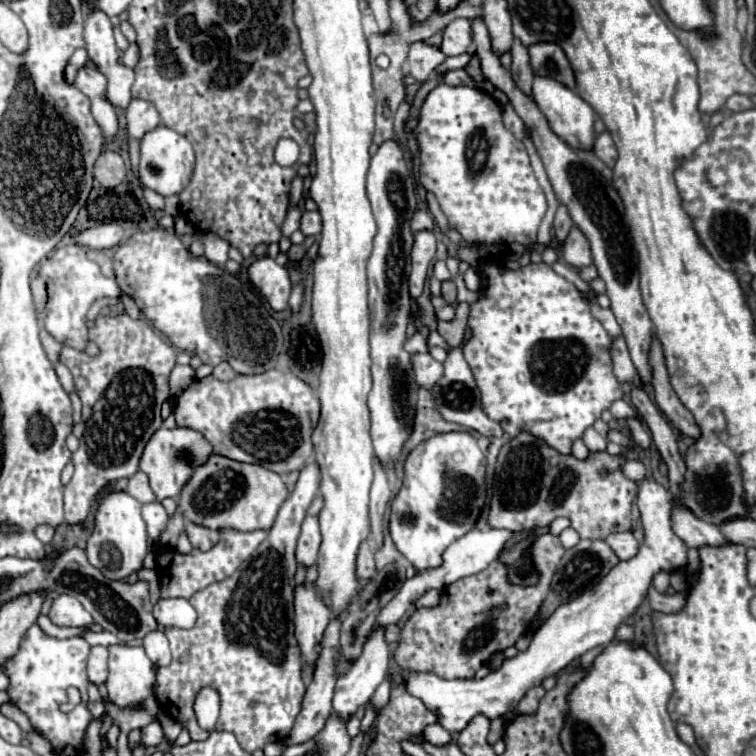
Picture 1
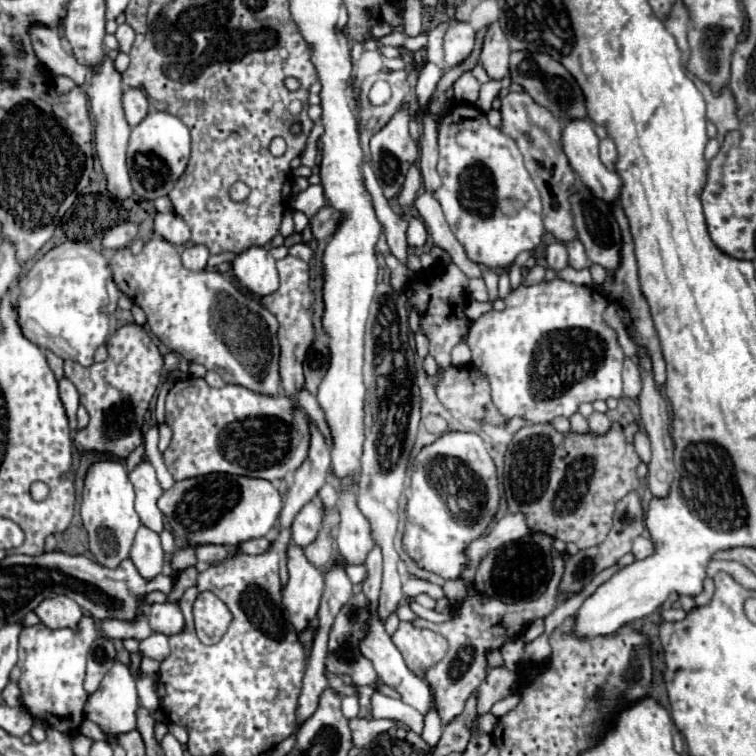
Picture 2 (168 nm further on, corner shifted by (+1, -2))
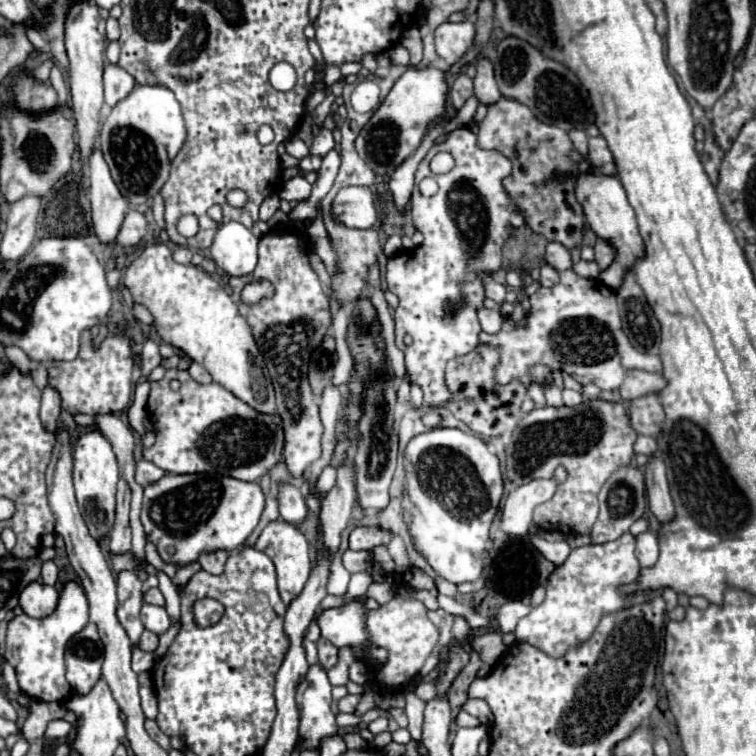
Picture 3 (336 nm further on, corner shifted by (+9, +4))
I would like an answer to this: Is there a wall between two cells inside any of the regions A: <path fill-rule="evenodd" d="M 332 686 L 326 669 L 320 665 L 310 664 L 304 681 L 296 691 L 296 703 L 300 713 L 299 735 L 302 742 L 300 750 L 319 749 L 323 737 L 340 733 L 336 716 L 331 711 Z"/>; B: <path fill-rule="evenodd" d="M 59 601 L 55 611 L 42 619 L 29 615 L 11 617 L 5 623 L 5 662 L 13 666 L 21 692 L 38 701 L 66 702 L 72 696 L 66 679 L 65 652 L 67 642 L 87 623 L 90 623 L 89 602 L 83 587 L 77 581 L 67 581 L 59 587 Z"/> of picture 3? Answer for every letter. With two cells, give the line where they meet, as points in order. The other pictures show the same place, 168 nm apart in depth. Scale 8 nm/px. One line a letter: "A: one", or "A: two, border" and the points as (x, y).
A: one
B: one

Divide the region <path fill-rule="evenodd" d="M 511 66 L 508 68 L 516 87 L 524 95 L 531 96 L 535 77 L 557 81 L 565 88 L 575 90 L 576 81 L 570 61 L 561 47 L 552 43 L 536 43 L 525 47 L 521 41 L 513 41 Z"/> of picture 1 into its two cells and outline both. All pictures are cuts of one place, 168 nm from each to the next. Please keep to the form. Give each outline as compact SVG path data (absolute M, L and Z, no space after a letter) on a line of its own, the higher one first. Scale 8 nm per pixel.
M513 41L511 51L511 66L508 68L512 76L512 80L516 83L516 87L520 89L524 95L531 96L531 88L535 76L529 68L529 55L527 47L521 45L521 41Z
M536 43L527 47L529 68L535 77L557 81L565 88L575 90L576 81L570 61L561 47L552 43Z

